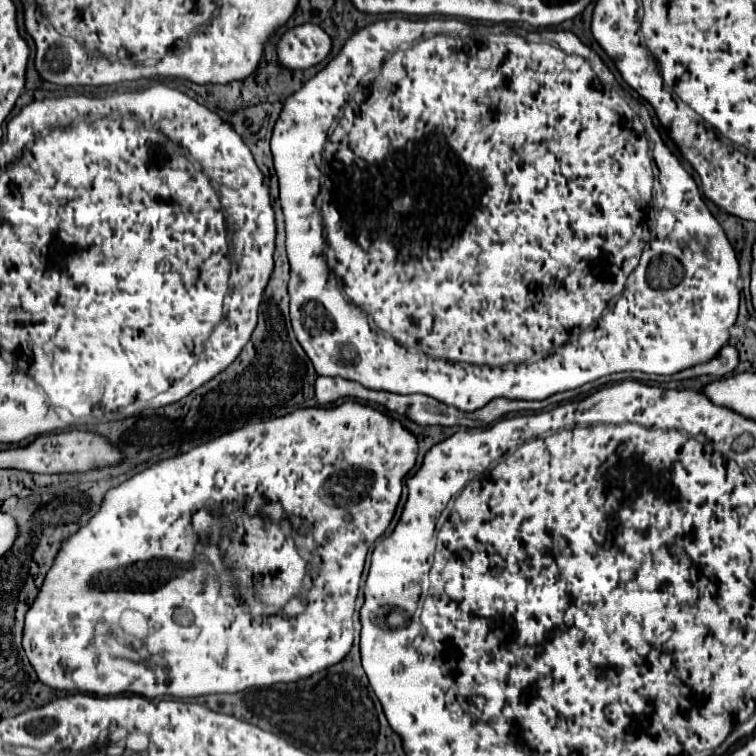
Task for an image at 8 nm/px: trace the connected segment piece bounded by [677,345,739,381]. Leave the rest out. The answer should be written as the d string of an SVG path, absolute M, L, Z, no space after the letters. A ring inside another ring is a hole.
M725 345L719 355L715 359L711 359L709 363L705 365L697 365L693 369L687 369L687 371L681 371L677 375L679 381L683 379L693 379L693 377L699 377L699 375L715 375L715 377L725 377L725 375L731 375L735 373L739 365L739 351L731 345Z

